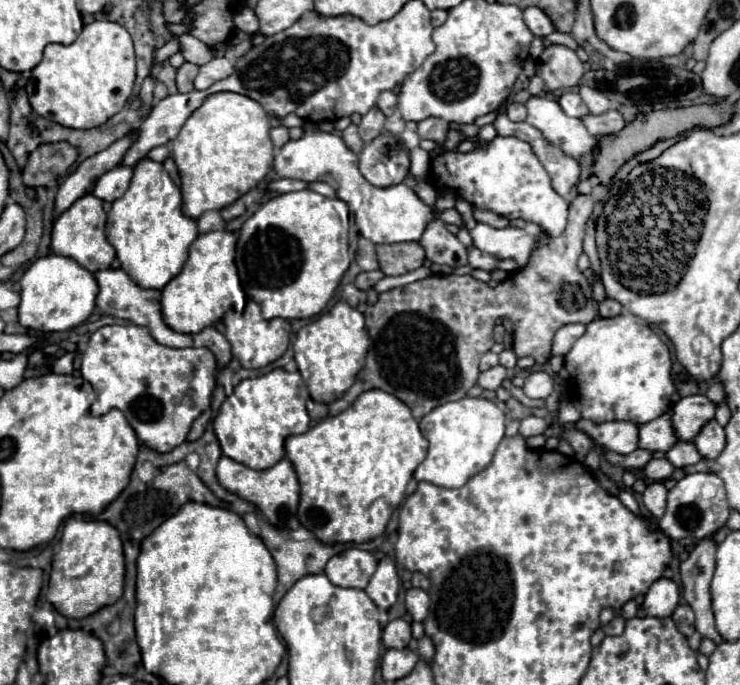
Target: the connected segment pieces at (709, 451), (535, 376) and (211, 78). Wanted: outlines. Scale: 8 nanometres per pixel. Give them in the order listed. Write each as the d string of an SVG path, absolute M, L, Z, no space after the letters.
M710 420L702 426L702 430L698 432L698 436L694 438L694 444L698 448L698 452L706 458L706 460L714 460L718 458L720 450L724 450L724 428L716 422L716 420Z
M530 372L522 390L530 398L548 398L554 390L554 380L546 372Z
M216 56L216 58L210 60L208 64L200 66L198 76L194 78L194 88L196 88L196 90L206 90L206 88L210 88L214 82L218 82L218 80L222 80L222 78L228 78L228 74L232 74L232 70L234 70L234 64L232 64L228 58Z

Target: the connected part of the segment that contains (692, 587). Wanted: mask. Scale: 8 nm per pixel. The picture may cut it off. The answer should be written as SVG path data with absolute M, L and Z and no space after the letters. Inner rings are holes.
M714 538L700 540L690 552L688 560L680 564L680 574L684 584L684 598L696 614L696 630L704 638L712 638L716 644L720 644L722 638L716 632L714 614L710 608L710 582L716 566L716 548L718 546Z

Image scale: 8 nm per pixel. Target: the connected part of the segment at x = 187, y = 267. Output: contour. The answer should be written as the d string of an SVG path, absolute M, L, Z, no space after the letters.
M217 230L200 234L192 242L190 258L186 260L182 272L162 290L162 314L164 322L172 330L198 334L200 330L218 322L229 310L244 310L247 298L235 262L238 237L239 232Z

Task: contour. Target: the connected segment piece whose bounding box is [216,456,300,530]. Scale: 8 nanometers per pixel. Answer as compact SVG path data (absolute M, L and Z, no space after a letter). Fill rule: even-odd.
M222 456L218 466L216 466L216 478L218 478L222 488L226 488L228 492L232 492L232 494L244 498L246 502L258 506L264 512L264 516L270 520L270 524L274 524L276 528L292 530L292 528L300 526L298 516L296 516L298 498L300 498L300 484L298 484L296 472L294 472L292 464L288 462L288 458L282 458L274 466L256 472L256 470L228 458L228 456Z

